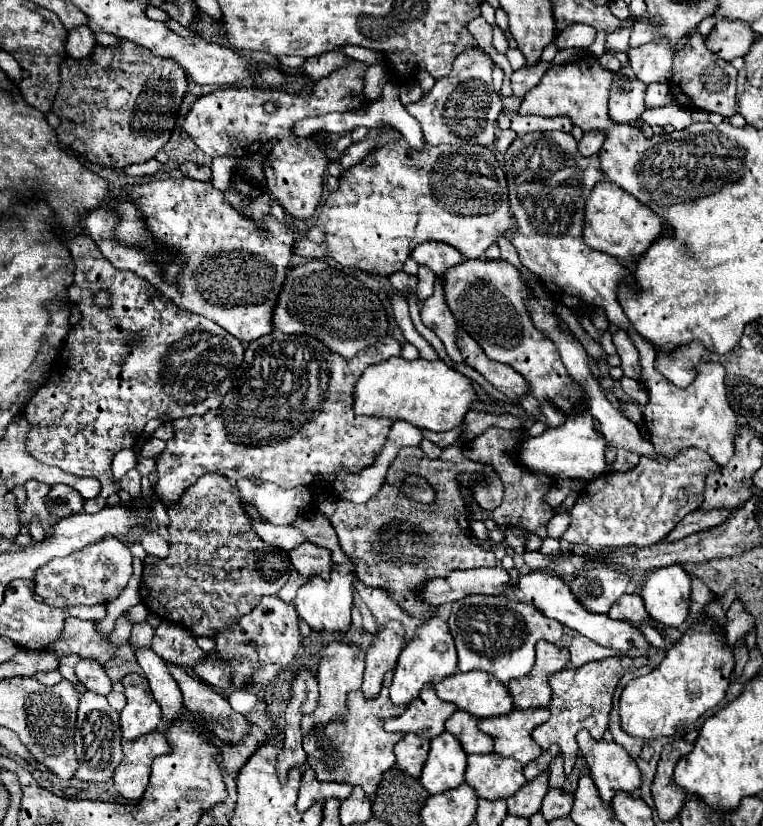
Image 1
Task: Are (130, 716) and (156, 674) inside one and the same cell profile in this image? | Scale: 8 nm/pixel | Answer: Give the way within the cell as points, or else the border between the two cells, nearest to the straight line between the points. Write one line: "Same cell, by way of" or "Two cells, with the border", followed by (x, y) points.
Two cells, with the border (141, 673), (147, 678), (148, 686), (161, 706), (163, 723)

